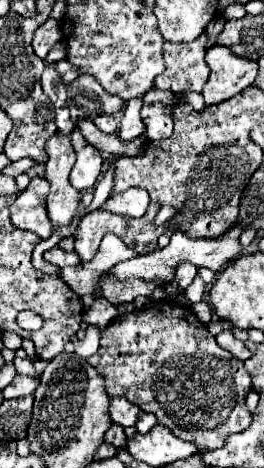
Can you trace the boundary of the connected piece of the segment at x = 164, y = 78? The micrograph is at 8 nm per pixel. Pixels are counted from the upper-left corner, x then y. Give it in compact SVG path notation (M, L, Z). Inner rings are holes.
M200 34L194 42L180 46L166 42L164 44L164 62L166 70L156 78L160 90L172 92L202 92L204 82L208 80L208 66L204 62L206 54L206 34Z

